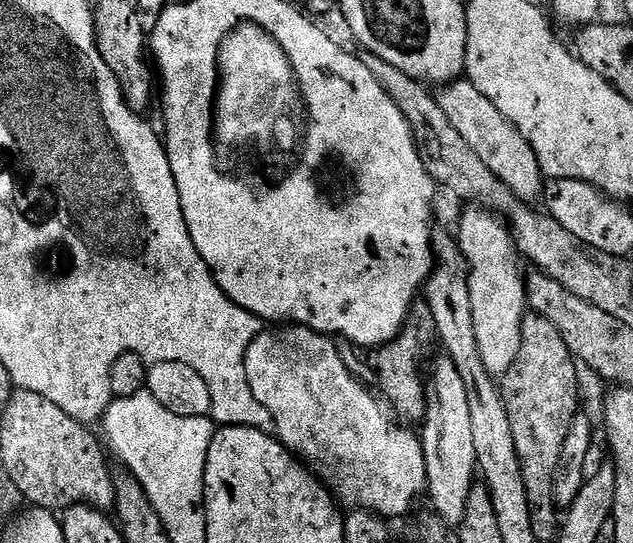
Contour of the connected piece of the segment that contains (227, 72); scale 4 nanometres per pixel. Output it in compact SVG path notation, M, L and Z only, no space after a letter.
M246 24L236 28L221 43L217 52L217 71L219 79L224 83L224 91L217 93L215 101L215 136L220 145L223 143L232 149L236 143L245 143L245 140L265 139L265 135L272 130L274 120L283 114L284 107L295 103L290 95L294 87L290 85L291 77L285 58L281 56L277 45L269 43L258 24Z

